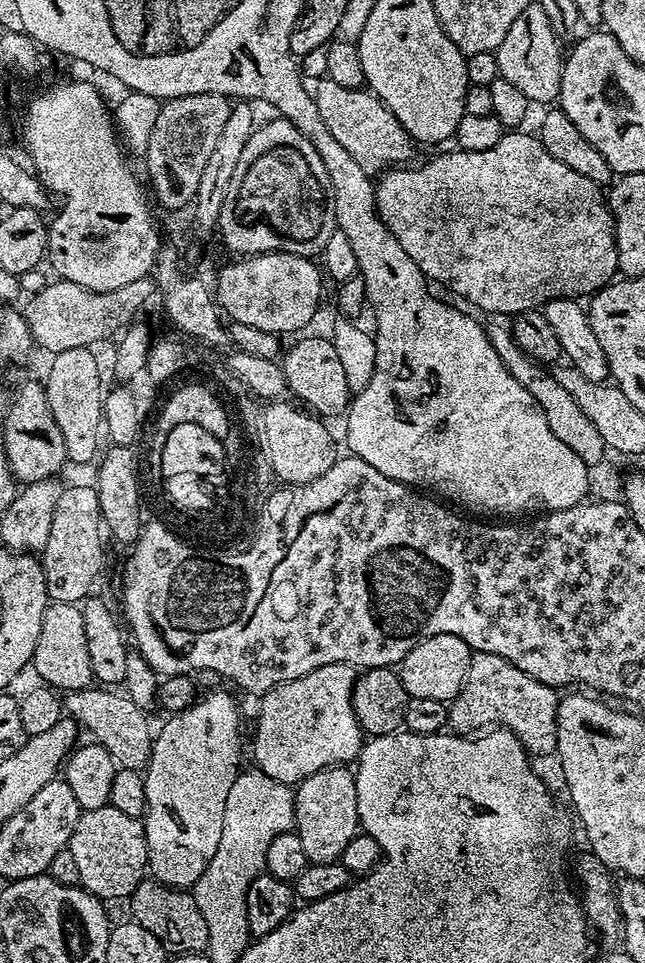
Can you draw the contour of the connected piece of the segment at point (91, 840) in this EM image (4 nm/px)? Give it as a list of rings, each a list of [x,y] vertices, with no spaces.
[[[111,806],[89,812],[81,811],[78,826],[74,826],[74,834],[66,851],[74,854],[80,887],[102,901],[127,901],[133,890],[146,879],[148,843],[143,819],[130,818]]]

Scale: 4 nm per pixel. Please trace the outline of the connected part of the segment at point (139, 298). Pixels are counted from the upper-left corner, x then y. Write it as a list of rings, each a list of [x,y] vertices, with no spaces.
[[[148,276],[138,278],[134,282],[126,282],[126,286],[109,292],[91,292],[74,282],[59,278],[53,279],[53,281],[53,284],[52,281],[45,283],[44,289],[29,299],[32,301],[29,302],[28,309],[23,309],[22,312],[24,321],[30,326],[33,345],[37,349],[45,348],[48,354],[75,348],[92,348],[99,340],[104,340],[107,336],[114,335],[113,337],[115,337],[117,333],[128,328],[139,317],[136,315],[147,306],[152,294],[154,296],[154,284]]]

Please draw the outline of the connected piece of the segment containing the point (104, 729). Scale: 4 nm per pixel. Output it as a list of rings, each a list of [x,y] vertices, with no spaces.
[[[100,686],[69,692],[63,697],[65,713],[93,735],[91,737],[114,758],[117,767],[143,771],[152,757],[154,730],[150,728],[145,709],[134,704],[127,695],[114,692],[117,691]]]

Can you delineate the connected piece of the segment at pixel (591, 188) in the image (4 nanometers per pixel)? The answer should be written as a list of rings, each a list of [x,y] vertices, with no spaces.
[[[525,130],[505,131],[503,138],[490,146],[490,150],[474,150],[473,152],[462,152],[451,150],[436,156],[433,160],[425,162],[421,168],[413,166],[397,166],[385,171],[375,181],[376,186],[376,213],[380,221],[398,238],[402,250],[414,258],[418,270],[429,281],[437,280],[445,284],[452,292],[457,292],[464,300],[469,300],[476,308],[481,308],[481,313],[496,313],[508,317],[517,316],[520,312],[531,312],[539,309],[547,300],[571,296],[573,298],[588,298],[600,291],[605,284],[609,283],[617,275],[616,267],[616,230],[612,223],[612,214],[608,211],[605,193],[601,185],[590,182],[590,178],[582,178],[570,166],[558,162],[542,146],[539,135],[532,136]]]

